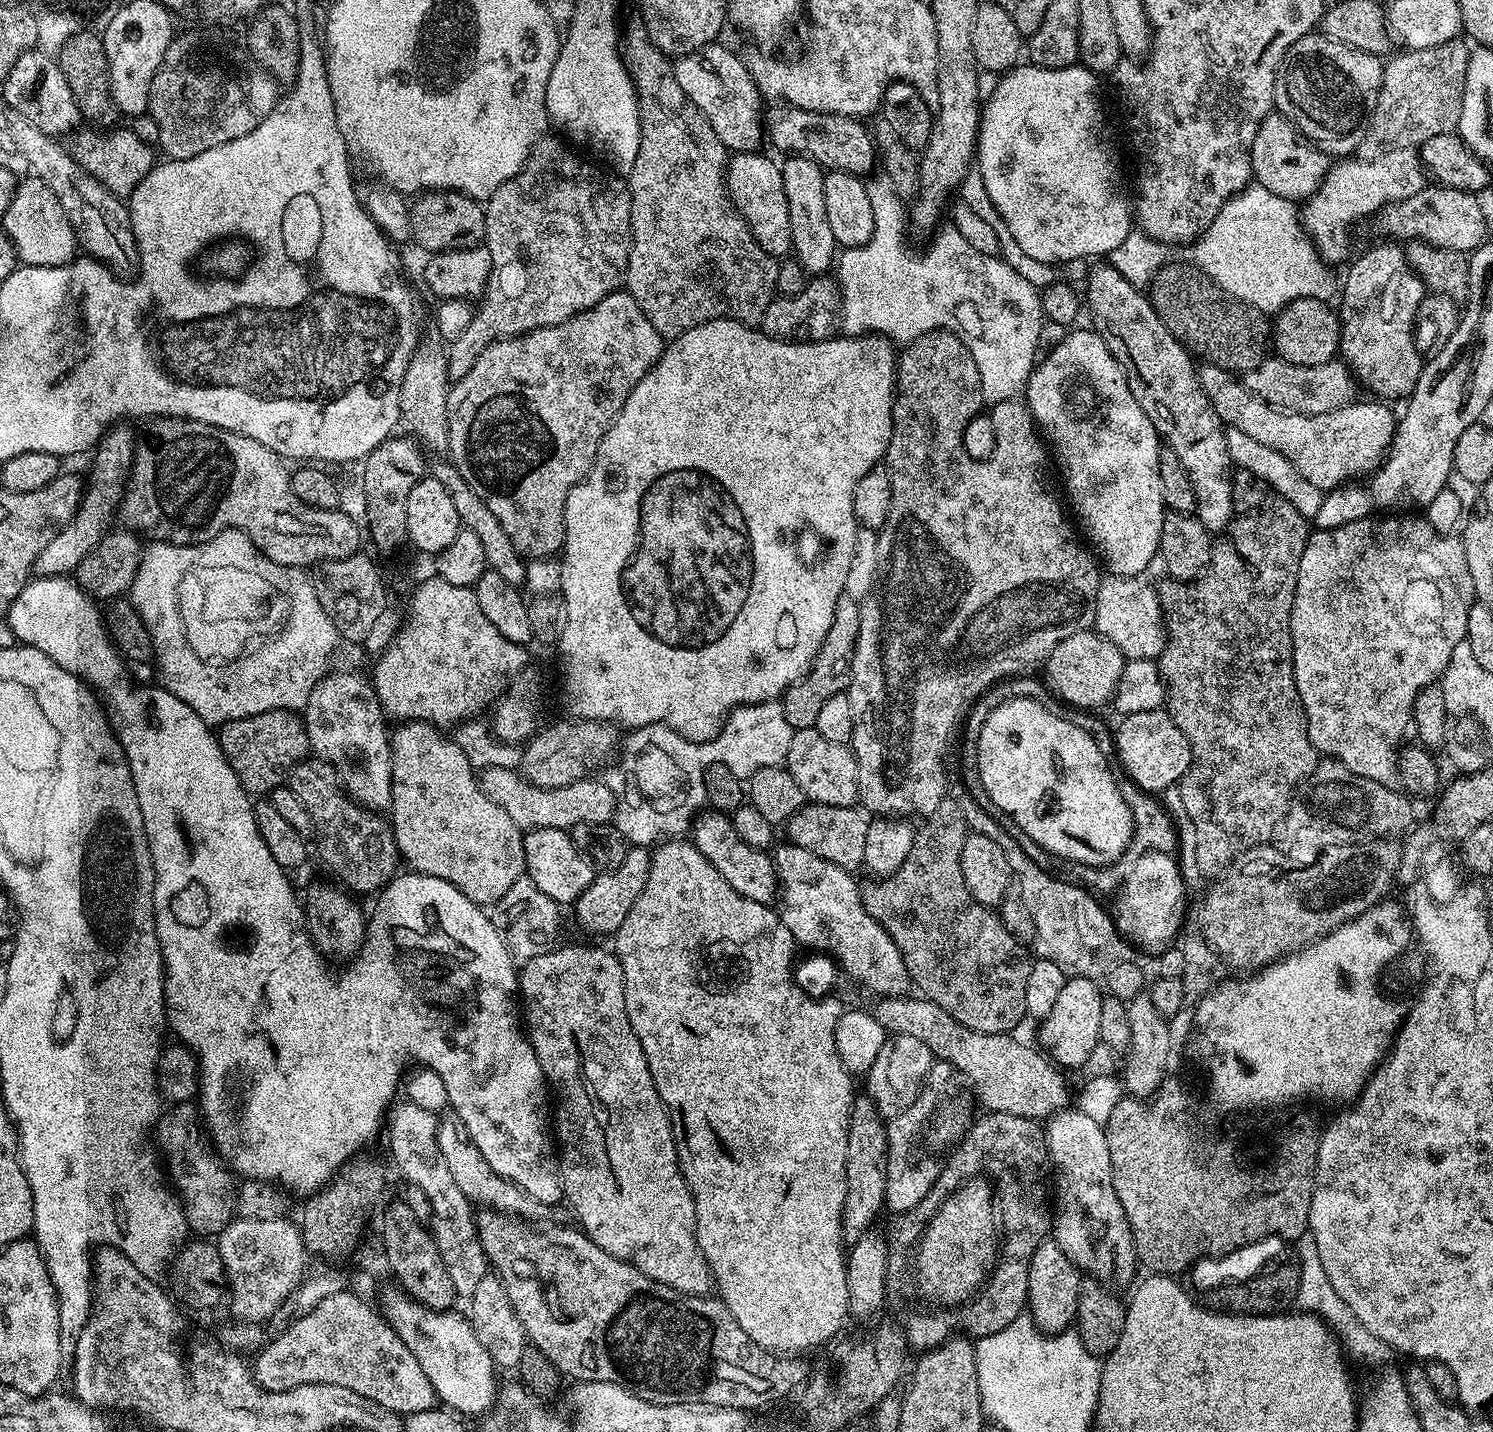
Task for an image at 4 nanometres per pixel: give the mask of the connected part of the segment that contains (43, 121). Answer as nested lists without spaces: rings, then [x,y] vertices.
[[[37,46],[29,52],[23,52],[14,62],[10,74],[3,80],[2,88],[3,103],[11,111],[23,114],[27,120],[34,122],[34,126],[38,126],[42,134],[64,138],[77,131],[82,117],[74,102],[74,94],[70,94],[66,74],[62,74],[57,57],[48,55],[43,48]]]

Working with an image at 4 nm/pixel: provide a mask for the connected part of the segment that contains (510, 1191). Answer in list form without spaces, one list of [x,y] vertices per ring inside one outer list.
[[[444,1114],[439,1117],[438,1126],[438,1150],[442,1150],[442,1156],[446,1158],[446,1164],[450,1169],[450,1175],[454,1182],[458,1182],[458,1190],[466,1194],[473,1205],[492,1208],[495,1212],[507,1212],[509,1216],[521,1218],[532,1218],[538,1205],[524,1193],[514,1182],[502,1178],[490,1168],[490,1162],[486,1162],[483,1147],[472,1141],[473,1133],[465,1126],[459,1115],[448,1116]]]

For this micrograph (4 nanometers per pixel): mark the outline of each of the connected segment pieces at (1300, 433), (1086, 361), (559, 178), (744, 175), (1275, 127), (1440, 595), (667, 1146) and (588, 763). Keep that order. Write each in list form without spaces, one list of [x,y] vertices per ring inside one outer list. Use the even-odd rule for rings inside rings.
[[[1201,363],[1198,368],[1202,390],[1210,398],[1218,418],[1228,428],[1242,430],[1250,438],[1278,450],[1302,478],[1314,482],[1314,486],[1325,490],[1336,489],[1349,483],[1348,476],[1364,478],[1375,472],[1385,461],[1395,436],[1397,413],[1392,413],[1387,403],[1348,404],[1321,416],[1303,416],[1297,412],[1286,412],[1267,404],[1260,396],[1254,396],[1244,385],[1243,379],[1220,368],[1216,364]]]
[[[1095,330],[1087,331],[1070,333],[1065,340],[1053,346],[1052,353],[1045,360],[1043,357],[1037,363],[1028,379],[1026,403],[1039,431],[1055,453],[1055,467],[1064,471],[1062,488],[1071,515],[1078,524],[1080,519],[1079,527],[1082,532],[1084,527],[1085,532],[1083,535],[1088,535],[1100,547],[1098,556],[1103,567],[1113,576],[1139,577],[1151,566],[1152,560],[1154,564],[1160,551],[1162,522],[1166,511],[1162,482],[1158,478],[1162,441],[1150,418],[1146,418],[1146,410],[1138,406],[1138,398],[1130,394],[1124,367],[1116,361],[1114,354],[1110,354],[1106,342],[1102,342]]]
[[[545,134],[534,147],[532,153],[528,155],[528,161],[522,166],[522,170],[514,178],[510,178],[494,194],[489,196],[484,204],[484,217],[486,218],[486,247],[490,250],[492,259],[492,269],[488,285],[484,291],[478,307],[472,313],[472,321],[469,328],[458,338],[454,338],[447,345],[448,353],[448,378],[455,382],[466,378],[470,370],[474,370],[474,362],[478,362],[480,355],[487,350],[496,340],[511,340],[519,338],[526,332],[532,332],[535,328],[549,328],[555,324],[566,322],[574,318],[574,314],[590,310],[602,298],[606,298],[612,292],[621,291],[626,280],[628,270],[628,259],[632,249],[632,195],[628,189],[627,179],[623,175],[613,174],[611,171],[603,172],[600,168],[595,168],[588,160],[583,160],[580,156],[575,156],[562,141],[559,135]]]
[[[763,151],[738,152],[729,159],[728,162],[728,196],[732,200],[732,205],[736,207],[740,217],[752,231],[752,237],[770,255],[777,258],[784,258],[792,252],[792,235],[790,234],[790,206],[786,206],[786,186],[784,185],[784,169],[779,163],[775,164],[768,156],[763,156]]]
[[[1269,114],[1262,126],[1258,126],[1252,147],[1252,174],[1255,183],[1270,190],[1270,194],[1278,194],[1278,198],[1293,202],[1309,200],[1326,178],[1329,167],[1328,153],[1300,135],[1300,131],[1284,116]]]
[[[1388,514],[1383,517],[1385,520],[1367,518],[1338,526],[1336,529],[1313,531],[1306,542],[1302,562],[1298,562],[1298,582],[1290,614],[1294,678],[1306,714],[1310,742],[1321,757],[1340,760],[1348,769],[1354,770],[1354,774],[1389,786],[1395,785],[1400,778],[1400,739],[1412,724],[1416,699],[1422,690],[1433,687],[1443,677],[1450,662],[1450,654],[1454,654],[1454,646],[1458,646],[1458,642],[1467,637],[1466,622],[1470,622],[1470,610],[1472,605],[1477,603],[1474,578],[1470,578],[1470,566],[1466,566],[1463,539],[1434,530],[1427,518],[1414,515],[1418,514]]]
[[[560,946],[547,952],[545,956],[535,956],[519,969],[518,992],[522,997],[526,1035],[542,1066],[545,1081],[549,1080],[550,1074],[556,1072],[556,1068],[562,1070],[562,1062],[554,1060],[562,1058],[562,1054],[572,1052],[574,1038],[576,1044],[580,1042],[582,1046],[586,1070],[594,1088],[610,1108],[610,1132],[608,1138],[600,1138],[586,1098],[574,1102],[572,1098],[568,1098],[568,1102],[557,1099],[554,1104],[554,1132],[558,1137],[563,1203],[572,1207],[577,1220],[575,1223],[585,1236],[591,1238],[602,1250],[606,1250],[606,1254],[625,1260],[642,1270],[642,1274],[669,1284],[680,1292],[689,1292],[691,1296],[709,1295],[714,1288],[712,1272],[698,1246],[694,1198],[680,1169],[672,1117],[668,1115],[654,1086],[642,1042],[637,1041],[638,1034],[634,1034],[630,1026],[624,1001],[624,975],[615,951]]]
[[[567,719],[560,720],[549,728],[541,727],[523,747],[518,771],[534,786],[557,788],[570,786],[570,782],[589,779],[621,751],[622,732],[617,725],[608,724],[605,720]]]

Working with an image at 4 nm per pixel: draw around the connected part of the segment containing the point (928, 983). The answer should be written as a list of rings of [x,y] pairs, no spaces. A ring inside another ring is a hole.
[[[945,798],[938,806],[938,810],[934,810],[931,816],[923,821],[924,829],[921,827],[916,833],[916,841],[910,850],[910,854],[906,854],[906,862],[902,862],[902,866],[898,866],[898,870],[894,870],[894,874],[877,879],[872,884],[864,884],[860,900],[864,903],[864,909],[870,914],[870,918],[874,918],[879,924],[890,934],[890,938],[898,946],[901,951],[902,958],[905,960],[905,966],[909,972],[911,983],[917,988],[920,987],[919,995],[925,1000],[934,1002],[938,1006],[942,1006],[942,1010],[946,1010],[946,1014],[950,1014],[962,1026],[966,1026],[975,1032],[984,1032],[987,1035],[996,1035],[999,1032],[1011,1033],[1014,1028],[1018,1027],[1023,1020],[1026,1020],[1028,1011],[1026,1010],[1026,981],[1030,979],[1030,970],[1032,969],[1033,957],[1029,956],[1004,956],[1004,944],[1008,944],[1008,952],[1012,952],[1012,939],[1014,934],[1010,934],[1010,930],[1006,930],[1006,926],[1000,921],[999,911],[993,910],[980,904],[970,894],[970,890],[966,886],[966,878],[962,878],[962,846],[968,837],[968,823],[966,818],[962,818],[962,810],[958,810],[958,806],[951,800]],[[990,990],[1006,990],[1008,991],[1008,1000],[980,1000],[980,996],[984,996]]]

